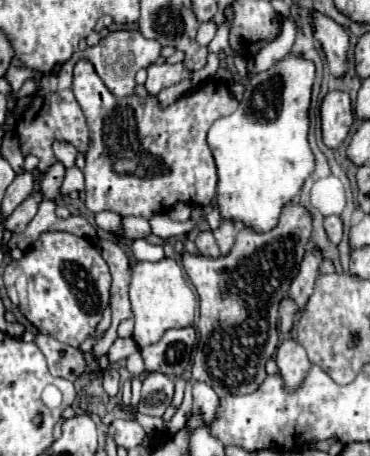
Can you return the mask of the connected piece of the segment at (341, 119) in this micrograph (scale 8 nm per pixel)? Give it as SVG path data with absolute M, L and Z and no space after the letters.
M330 91L320 107L322 115L322 141L330 149L338 149L354 125L354 113L348 93Z

